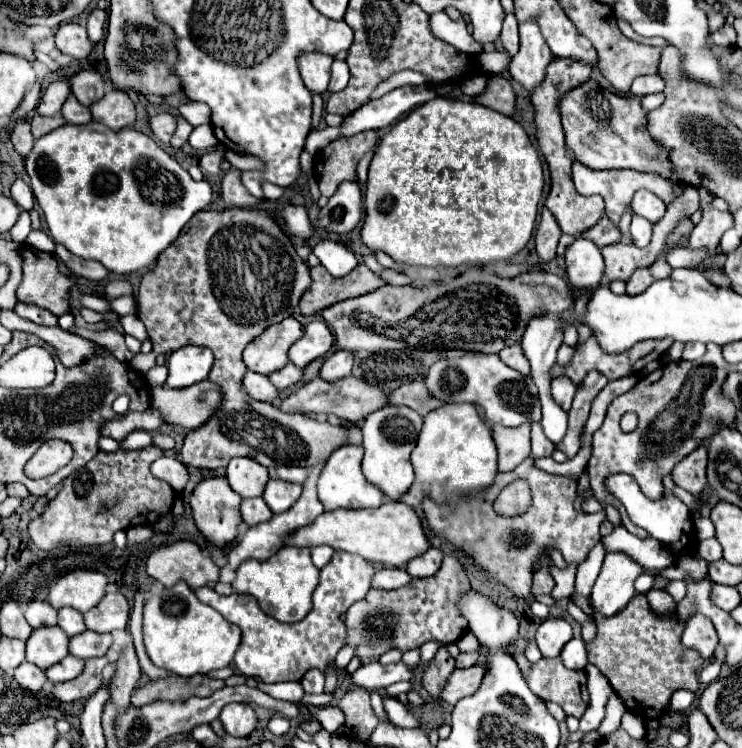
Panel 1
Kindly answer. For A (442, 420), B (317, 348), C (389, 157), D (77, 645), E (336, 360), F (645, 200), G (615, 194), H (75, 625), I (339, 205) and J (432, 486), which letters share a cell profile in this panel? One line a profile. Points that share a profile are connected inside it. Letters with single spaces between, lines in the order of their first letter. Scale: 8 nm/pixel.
A J
B
C
D
E
F
G
H
I

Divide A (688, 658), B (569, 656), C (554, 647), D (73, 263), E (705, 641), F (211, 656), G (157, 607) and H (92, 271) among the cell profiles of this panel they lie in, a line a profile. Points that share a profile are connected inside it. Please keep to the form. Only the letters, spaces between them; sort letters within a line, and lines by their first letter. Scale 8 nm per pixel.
A
B
C
D H
E
F G

